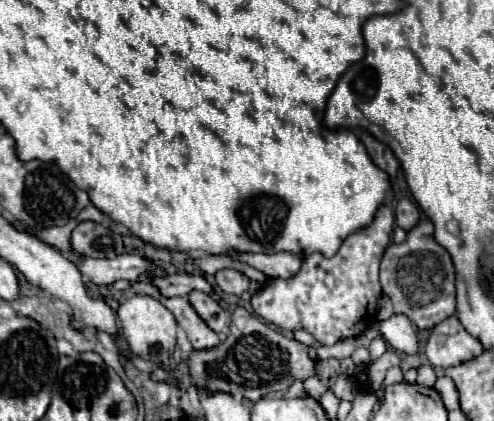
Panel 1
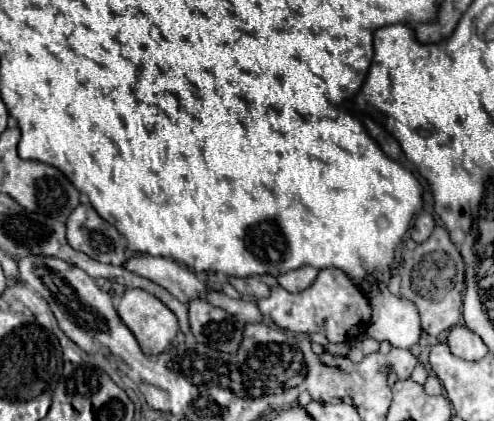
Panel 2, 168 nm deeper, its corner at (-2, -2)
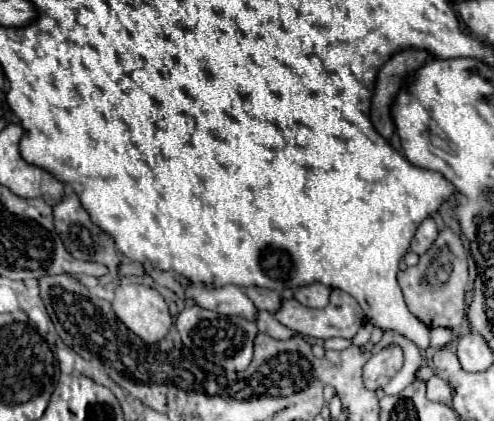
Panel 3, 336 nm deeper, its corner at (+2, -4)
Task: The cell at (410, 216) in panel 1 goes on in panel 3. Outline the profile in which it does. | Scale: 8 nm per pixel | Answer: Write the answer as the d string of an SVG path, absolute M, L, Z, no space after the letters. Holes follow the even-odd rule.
M427 217L419 225L419 229L417 229L417 233L415 233L413 241L411 241L411 251L421 255L423 251L427 251L427 247L431 247L431 243L435 241L435 235L437 235L437 225L435 225L435 221L431 217Z

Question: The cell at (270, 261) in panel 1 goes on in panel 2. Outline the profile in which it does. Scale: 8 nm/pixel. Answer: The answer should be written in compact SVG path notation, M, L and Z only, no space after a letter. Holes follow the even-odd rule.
M301 267L297 271L289 271L285 275L279 275L279 285L291 293L297 293L297 291L303 291L307 287L311 287L311 283L315 281L317 277L317 269L315 267Z

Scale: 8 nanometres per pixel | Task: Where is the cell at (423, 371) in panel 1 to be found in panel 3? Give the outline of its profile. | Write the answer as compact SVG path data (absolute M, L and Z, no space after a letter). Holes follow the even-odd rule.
M433 375L427 381L427 397L431 401L439 401L439 403L447 403L451 399L451 387L437 375Z

